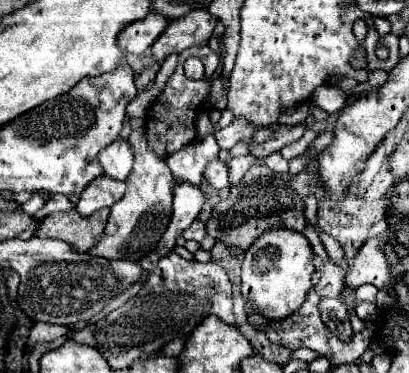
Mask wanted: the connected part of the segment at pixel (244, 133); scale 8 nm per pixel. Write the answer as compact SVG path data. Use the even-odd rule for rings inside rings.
M235 119L221 131L215 133L215 139L221 149L231 149L239 141L247 141L251 145L251 135L253 135L253 125L246 119Z

